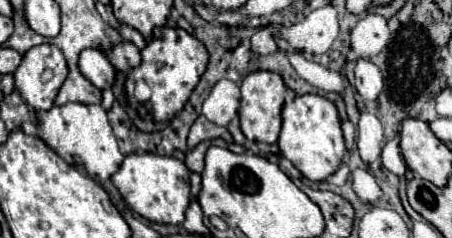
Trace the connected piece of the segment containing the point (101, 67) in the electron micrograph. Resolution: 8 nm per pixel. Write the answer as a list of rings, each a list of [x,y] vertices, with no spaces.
[[[83,49],[81,51],[79,71],[97,89],[109,89],[115,81],[115,69],[107,61],[107,57],[103,57],[103,53],[99,49]]]

